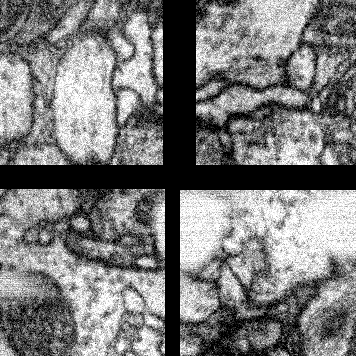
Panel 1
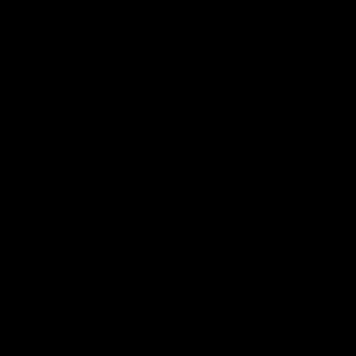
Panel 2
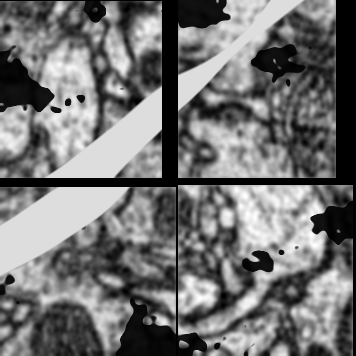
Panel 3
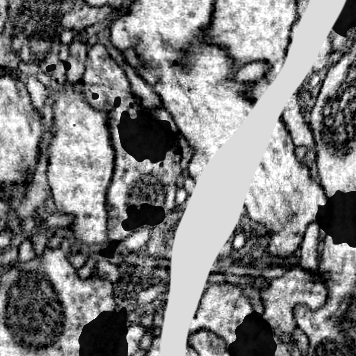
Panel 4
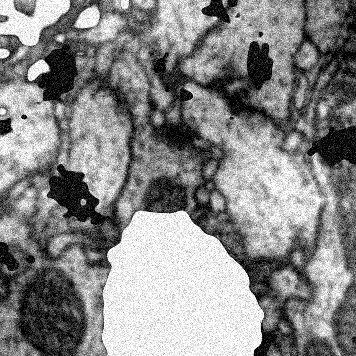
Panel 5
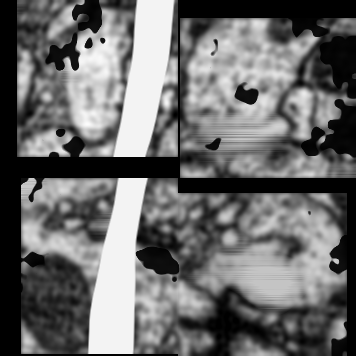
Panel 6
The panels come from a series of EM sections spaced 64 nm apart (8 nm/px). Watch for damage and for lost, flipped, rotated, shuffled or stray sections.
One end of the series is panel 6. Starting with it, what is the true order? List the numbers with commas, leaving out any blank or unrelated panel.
6, 1, 3, 5, 4

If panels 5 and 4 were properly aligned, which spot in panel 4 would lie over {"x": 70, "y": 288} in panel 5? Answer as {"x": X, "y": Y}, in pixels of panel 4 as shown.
{"x": 52, "y": 281}

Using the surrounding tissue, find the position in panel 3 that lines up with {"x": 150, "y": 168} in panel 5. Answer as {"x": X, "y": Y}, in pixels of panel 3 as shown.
{"x": 138, "y": 168}

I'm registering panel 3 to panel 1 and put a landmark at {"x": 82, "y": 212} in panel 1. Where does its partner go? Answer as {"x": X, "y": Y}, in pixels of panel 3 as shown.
{"x": 116, "y": 244}

